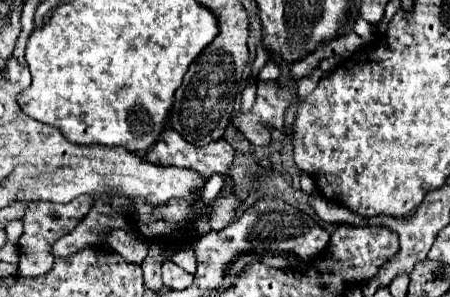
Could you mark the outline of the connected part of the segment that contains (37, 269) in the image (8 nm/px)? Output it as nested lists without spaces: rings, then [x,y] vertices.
[[[82,195],[78,199],[74,199],[72,203],[60,205],[60,203],[48,203],[48,201],[36,201],[36,203],[28,203],[28,209],[24,213],[24,235],[20,237],[18,243],[18,255],[20,255],[20,265],[18,265],[18,273],[22,277],[40,277],[46,275],[52,269],[54,263],[54,255],[52,255],[52,243],[58,241],[60,237],[64,237],[66,233],[70,233],[76,223],[92,209],[94,199],[88,195]]]

